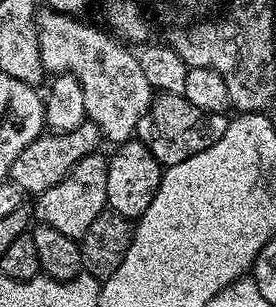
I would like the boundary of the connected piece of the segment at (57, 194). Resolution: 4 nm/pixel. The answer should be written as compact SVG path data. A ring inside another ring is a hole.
M95 151L82 162L78 162L72 167L71 174L65 180L50 186L50 190L39 193L36 200L35 219L41 224L50 226L54 230L59 230L61 234L66 234L71 240L79 242L90 230L90 222L98 218L108 208L106 198L106 174L108 173L108 156Z

